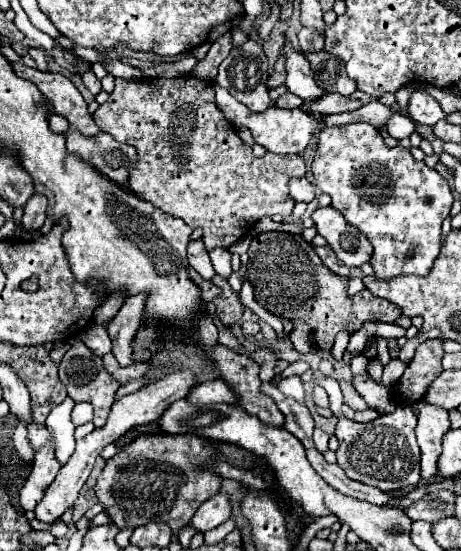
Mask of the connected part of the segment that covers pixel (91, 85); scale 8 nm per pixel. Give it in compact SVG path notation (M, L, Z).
M90 67L85 71L84 75L82 75L82 79L84 79L84 85L86 85L94 95L98 95L98 93L102 91L100 81L96 79L96 75L94 75L94 72Z

